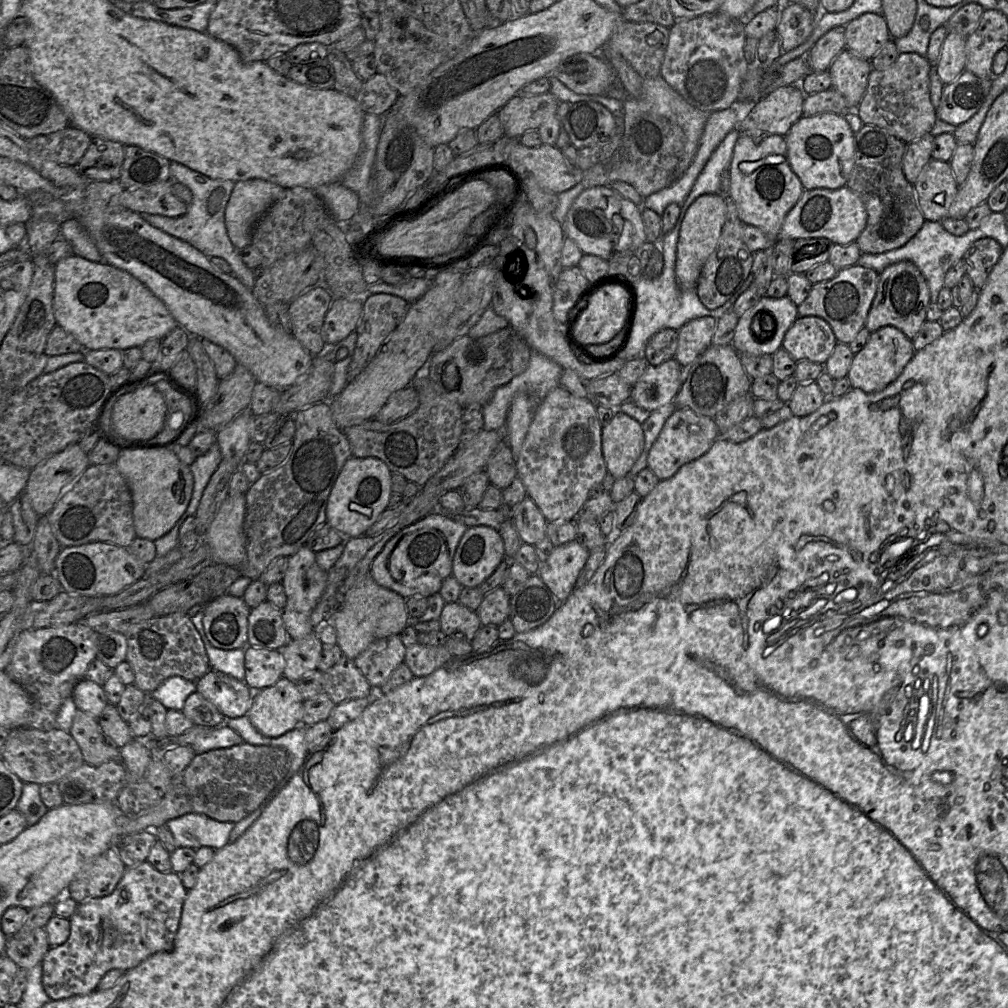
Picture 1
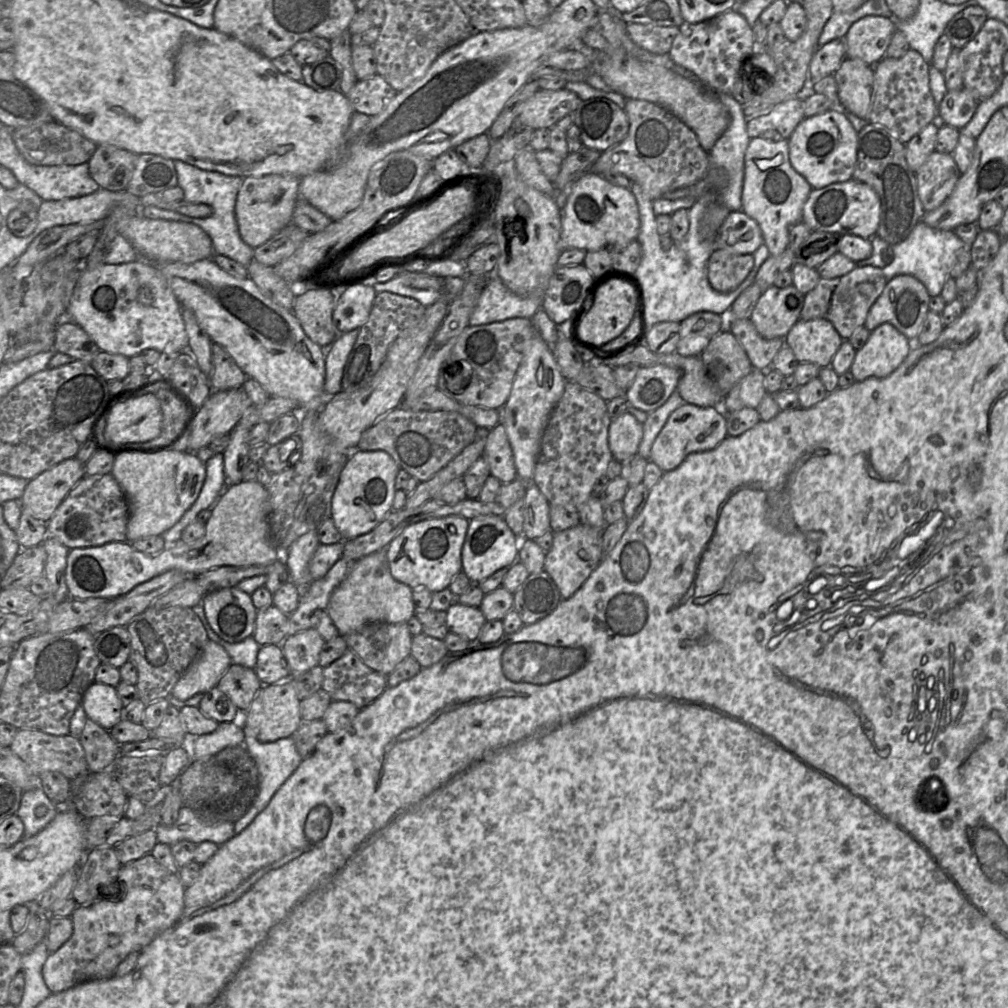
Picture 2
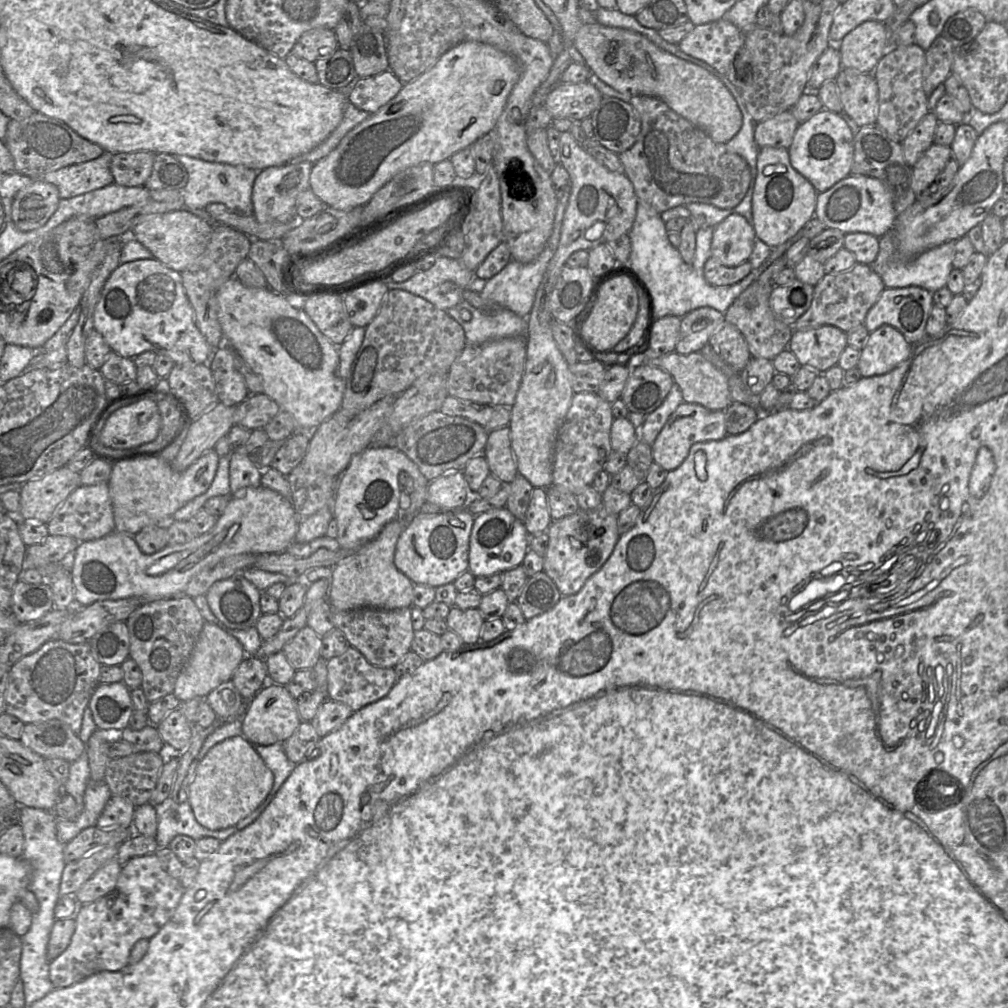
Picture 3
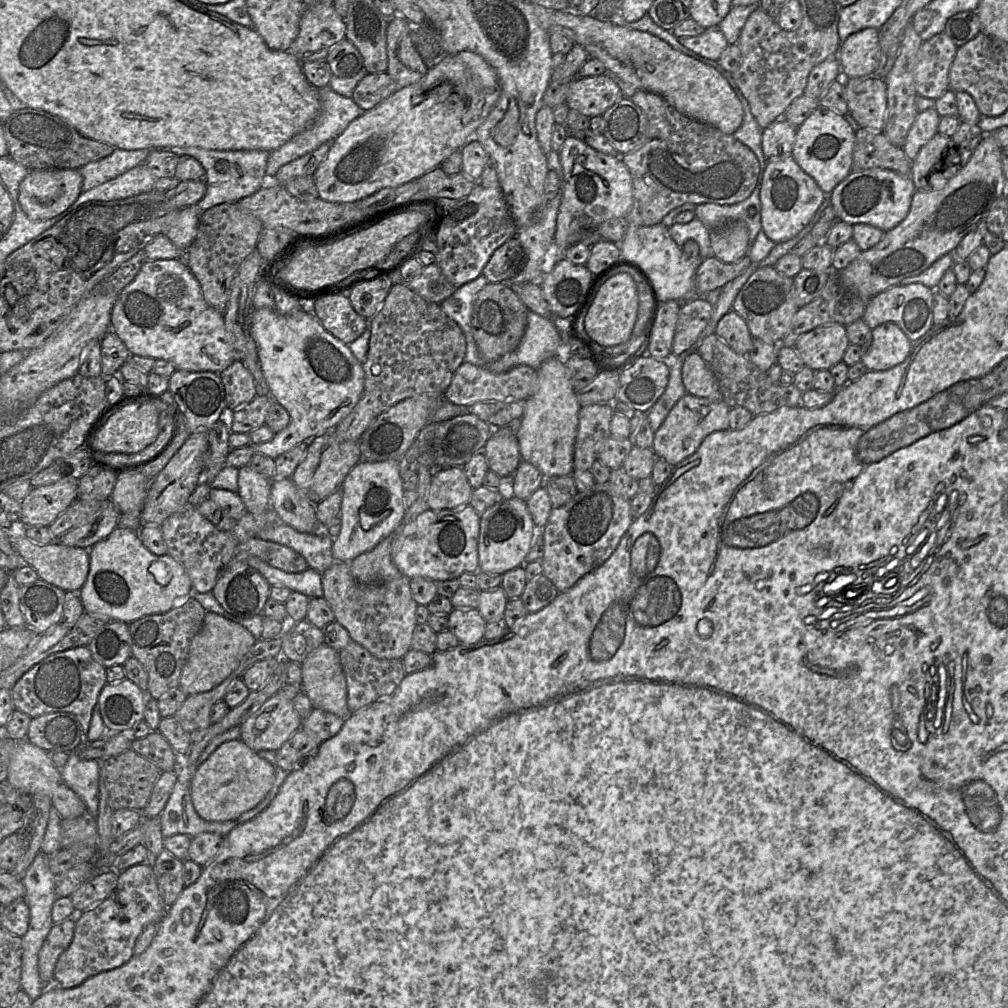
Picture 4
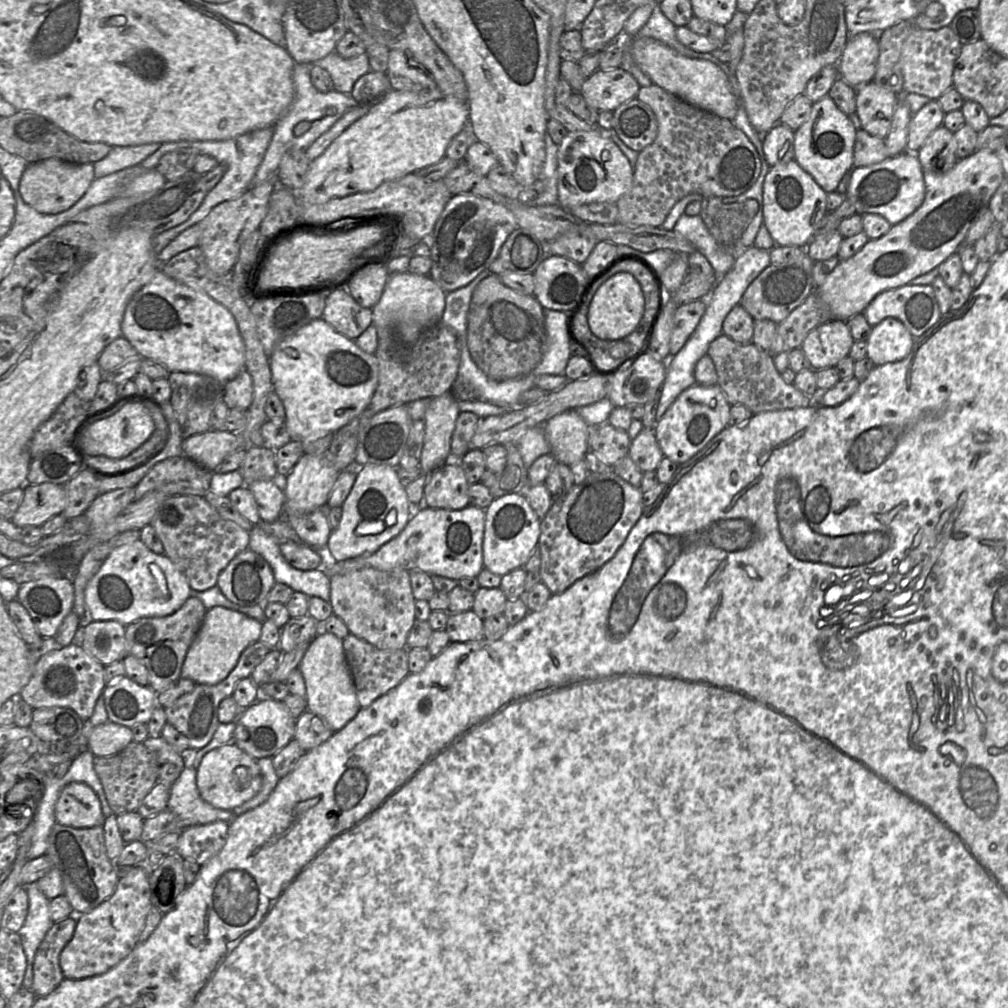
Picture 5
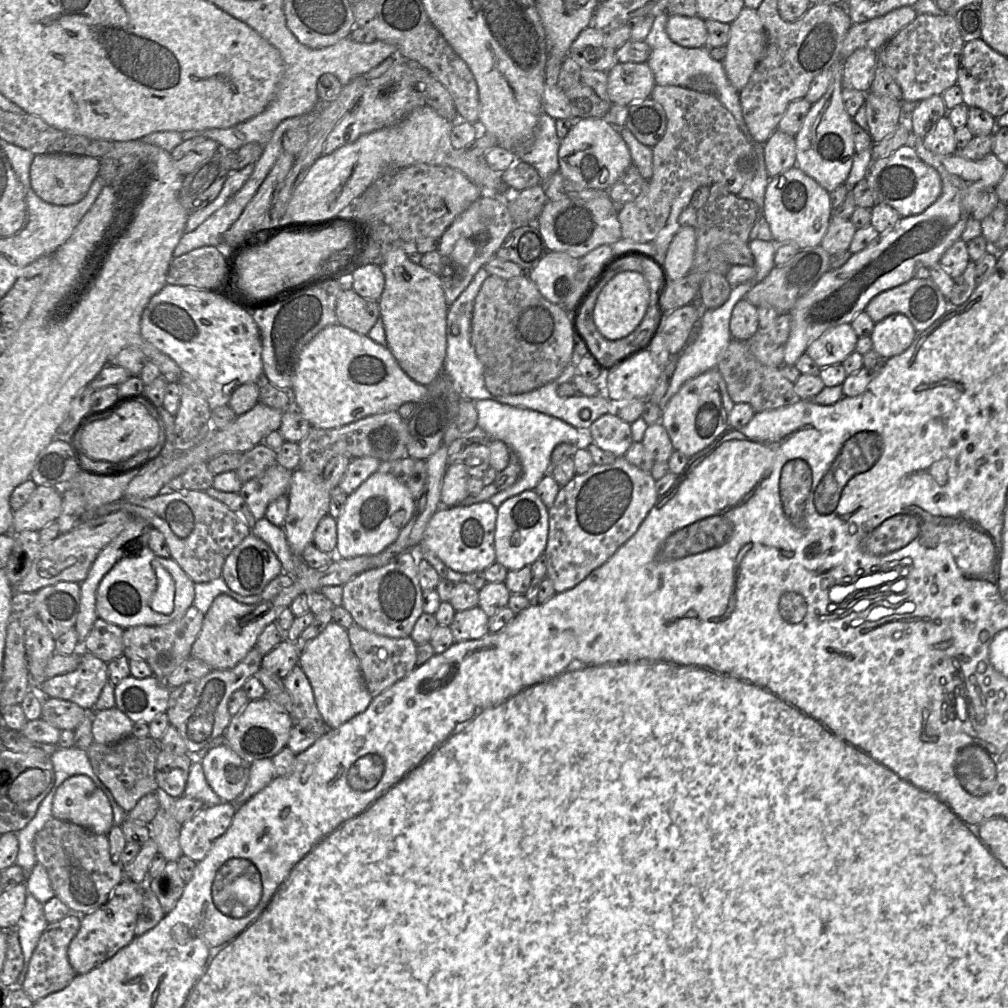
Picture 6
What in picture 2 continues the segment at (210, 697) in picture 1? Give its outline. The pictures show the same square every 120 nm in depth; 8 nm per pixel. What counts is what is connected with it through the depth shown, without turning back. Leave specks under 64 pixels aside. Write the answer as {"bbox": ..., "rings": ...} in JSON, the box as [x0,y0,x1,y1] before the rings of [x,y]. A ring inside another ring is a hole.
{"bbox":[217,664,263,712],"rings":[[[231,664],[217,684],[241,712],[245,712],[263,684],[254,669]]]}

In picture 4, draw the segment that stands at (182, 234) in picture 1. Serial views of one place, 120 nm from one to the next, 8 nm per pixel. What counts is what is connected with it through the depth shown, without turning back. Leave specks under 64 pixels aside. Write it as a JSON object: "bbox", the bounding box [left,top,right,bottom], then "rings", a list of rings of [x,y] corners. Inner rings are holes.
{"bbox":[179,147,270,212],"rings":[[[179,147],[179,157],[196,159],[204,168],[206,192],[196,204],[200,212],[223,203],[238,202],[264,186],[264,176],[270,151],[265,150],[209,150],[200,147]]]}

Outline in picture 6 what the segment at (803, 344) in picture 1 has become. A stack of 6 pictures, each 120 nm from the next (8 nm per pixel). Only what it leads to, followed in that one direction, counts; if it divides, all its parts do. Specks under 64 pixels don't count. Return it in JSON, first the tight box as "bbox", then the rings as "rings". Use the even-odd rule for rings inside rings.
{"bbox":[805,323,858,368],"rings":[[[850,323],[841,324],[814,339],[805,354],[820,368],[840,364],[855,351],[858,338]]]}

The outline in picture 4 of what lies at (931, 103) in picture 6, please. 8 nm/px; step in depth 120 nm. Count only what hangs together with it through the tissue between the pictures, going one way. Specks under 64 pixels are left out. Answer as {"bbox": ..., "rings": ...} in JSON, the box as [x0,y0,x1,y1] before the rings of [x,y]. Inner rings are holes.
{"bbox":[902,108,940,162],"rings":[[[935,108],[927,109],[917,115],[902,147],[911,162],[915,160],[921,148],[938,133],[940,118]]]}

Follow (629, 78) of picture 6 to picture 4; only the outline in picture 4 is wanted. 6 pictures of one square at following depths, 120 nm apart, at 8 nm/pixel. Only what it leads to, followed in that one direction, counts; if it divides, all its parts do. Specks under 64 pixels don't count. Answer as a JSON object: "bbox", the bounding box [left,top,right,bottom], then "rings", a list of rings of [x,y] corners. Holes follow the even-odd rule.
{"bbox":[565,72,623,118],"rings":[[[606,72],[597,76],[577,77],[570,85],[565,103],[589,118],[602,116],[623,98],[618,80]]]}

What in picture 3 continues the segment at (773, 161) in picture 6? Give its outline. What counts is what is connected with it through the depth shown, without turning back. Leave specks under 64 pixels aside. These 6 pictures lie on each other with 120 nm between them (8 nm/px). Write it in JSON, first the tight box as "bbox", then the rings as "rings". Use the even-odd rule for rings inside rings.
{"bbox":[754,110,800,149],"rings":[[[791,110],[756,123],[754,139],[759,148],[774,147],[789,149],[800,123]]]}

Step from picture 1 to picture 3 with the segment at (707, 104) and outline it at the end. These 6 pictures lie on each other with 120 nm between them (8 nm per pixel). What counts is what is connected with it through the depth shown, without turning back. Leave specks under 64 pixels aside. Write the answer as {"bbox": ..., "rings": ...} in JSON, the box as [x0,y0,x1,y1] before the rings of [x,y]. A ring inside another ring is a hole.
{"bbox":[678,19,745,76],"rings":[[[719,19],[695,26],[678,43],[678,47],[727,76],[730,63],[744,46],[745,36],[733,23]]]}

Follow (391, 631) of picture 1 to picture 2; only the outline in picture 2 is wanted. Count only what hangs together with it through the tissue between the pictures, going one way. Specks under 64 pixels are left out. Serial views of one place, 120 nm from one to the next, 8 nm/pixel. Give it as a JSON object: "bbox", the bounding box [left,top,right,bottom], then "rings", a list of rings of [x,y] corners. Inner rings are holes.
{"bbox":[326,548,415,636],"rings":[[[383,548],[353,564],[349,574],[331,594],[326,611],[339,635],[346,636],[372,622],[407,623],[415,616],[412,595],[412,588],[392,577],[387,550]]]}

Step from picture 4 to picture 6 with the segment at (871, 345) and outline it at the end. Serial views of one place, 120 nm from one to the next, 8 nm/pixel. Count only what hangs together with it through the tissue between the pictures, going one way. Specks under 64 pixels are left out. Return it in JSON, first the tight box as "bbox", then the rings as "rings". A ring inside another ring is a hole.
{"bbox":[870,314,917,359],"rings":[[[891,314],[875,323],[870,335],[872,349],[882,359],[903,353],[914,341],[917,332],[903,314]]]}

